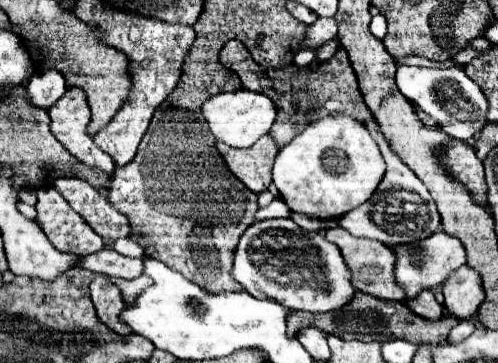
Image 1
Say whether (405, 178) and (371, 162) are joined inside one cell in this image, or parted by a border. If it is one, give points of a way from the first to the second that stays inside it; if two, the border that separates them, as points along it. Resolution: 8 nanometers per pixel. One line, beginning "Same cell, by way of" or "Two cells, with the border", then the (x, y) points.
Two cells, with the border (339, 221), (341, 217), (349, 214), (349, 211), (353, 211), (353, 209), (369, 201), (386, 173), (386, 163), (383, 154), (367, 127)

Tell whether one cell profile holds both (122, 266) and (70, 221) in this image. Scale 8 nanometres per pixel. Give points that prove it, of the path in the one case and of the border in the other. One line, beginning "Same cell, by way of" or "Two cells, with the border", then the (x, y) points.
Two cells, with the border (81, 256), (87, 256), (92, 255), (93, 253), (98, 253), (99, 251), (102, 251), (104, 248), (108, 246)

